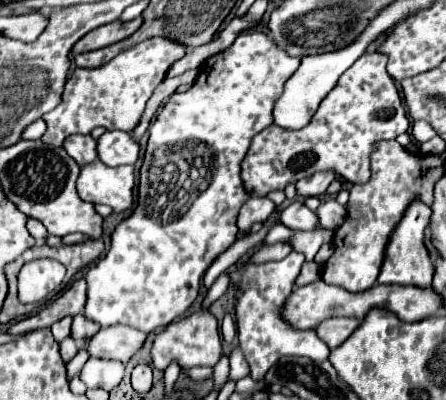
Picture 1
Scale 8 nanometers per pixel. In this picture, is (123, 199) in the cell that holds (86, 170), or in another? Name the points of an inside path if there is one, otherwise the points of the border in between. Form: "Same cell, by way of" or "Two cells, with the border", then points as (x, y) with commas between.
Same cell, by way of (107, 180)

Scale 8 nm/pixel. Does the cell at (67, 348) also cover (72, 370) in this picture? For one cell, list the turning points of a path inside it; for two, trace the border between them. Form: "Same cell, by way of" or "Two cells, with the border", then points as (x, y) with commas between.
Two cells, with the border (66, 364), (68, 364), (76, 356), (76, 354), (80, 351), (80, 348)

